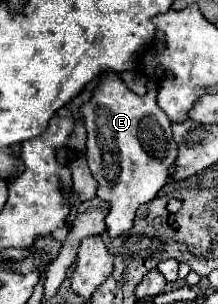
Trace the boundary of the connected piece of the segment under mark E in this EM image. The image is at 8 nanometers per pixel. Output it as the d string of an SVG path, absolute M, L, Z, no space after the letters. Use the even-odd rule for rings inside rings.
M107 72L103 74L103 82L97 86L91 102L81 108L87 126L87 162L93 178L97 180L97 198L109 204L109 214L105 218L107 236L113 240L123 232L133 228L135 212L141 204L153 200L157 192L167 184L169 170L177 158L177 146L171 138L171 122L167 114L157 106L157 84L152 80L151 88L143 98L131 92L119 74Z

